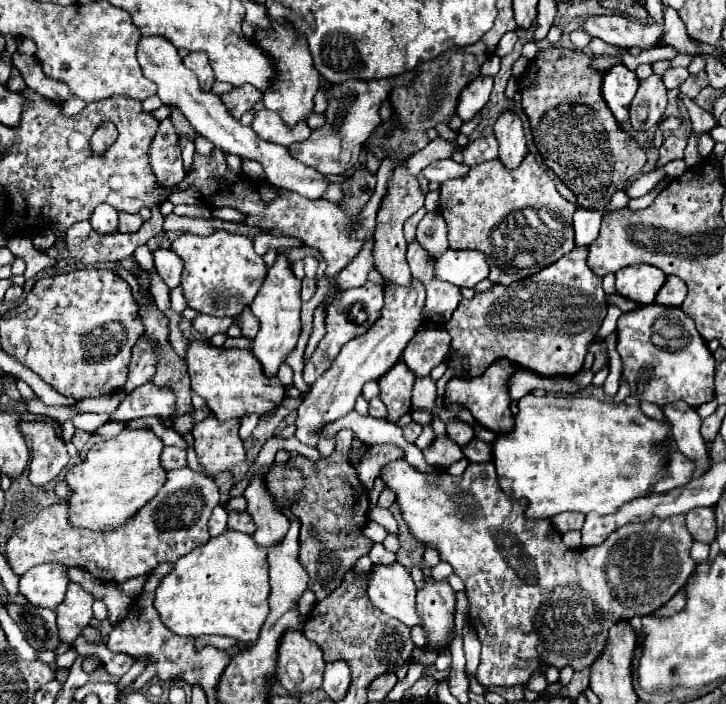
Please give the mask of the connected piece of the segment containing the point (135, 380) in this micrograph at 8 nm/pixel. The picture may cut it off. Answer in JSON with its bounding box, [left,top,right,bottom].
[120,335,156,391]

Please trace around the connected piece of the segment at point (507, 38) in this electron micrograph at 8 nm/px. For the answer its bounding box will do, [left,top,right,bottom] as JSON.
[495,31,518,58]

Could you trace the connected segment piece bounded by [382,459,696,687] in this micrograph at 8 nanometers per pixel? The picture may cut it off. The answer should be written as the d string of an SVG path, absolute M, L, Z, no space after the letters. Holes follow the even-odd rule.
M398 459L398 461L384 465L382 479L386 481L386 487L390 487L396 493L396 501L402 509L406 523L410 525L410 531L424 545L436 547L438 553L440 553L440 559L448 561L454 567L454 573L460 575L466 583L466 595L468 595L468 601L470 601L470 621L474 621L474 629L476 629L478 639L482 643L482 657L480 657L480 665L478 665L478 671L476 671L476 679L482 687L526 685L534 673L544 673L544 669L542 669L544 665L554 665L556 669L570 665L574 671L588 669L602 655L606 641L608 641L608 631L610 631L612 625L616 625L622 619L630 619L634 615L644 615L646 611L660 609L662 601L664 603L670 601L684 587L684 583L688 581L688 577L690 577L690 573L694 571L694 565L696 565L690 557L690 547L692 547L694 539L690 537L690 533L686 529L686 517L684 515L672 515L668 519L652 519L648 523L628 523L628 525L616 529L602 545L586 547L586 549L564 549L562 535L552 527L550 519L528 519L524 515L526 501L514 501L514 497L502 493L500 485L498 485L494 463L470 463L462 475L452 477L444 471L440 471L436 475L424 475L424 473L416 471L412 465L408 465L404 459ZM476 581L488 581L488 587L486 589L474 589L474 587L470 589L470 585L474 585Z

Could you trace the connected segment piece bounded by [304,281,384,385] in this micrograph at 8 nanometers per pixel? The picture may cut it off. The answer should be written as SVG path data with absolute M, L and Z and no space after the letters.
M368 281L366 285L362 285L358 289L342 291L326 307L326 335L320 339L316 351L312 353L312 357L304 365L304 381L308 385L312 385L332 365L332 359L338 355L338 351L340 351L340 347L344 343L348 343L354 337L364 335L372 327L372 323L380 317L382 305L384 305L384 289L382 289L382 285L376 285L376 283L370 283Z

